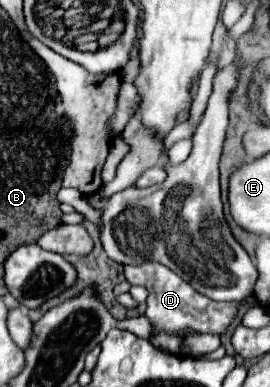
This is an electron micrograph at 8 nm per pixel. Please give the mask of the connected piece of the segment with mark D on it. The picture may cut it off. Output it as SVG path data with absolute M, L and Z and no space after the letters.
M142 262L138 266L128 264L124 266L124 276L130 284L142 284L148 288L148 300L146 300L146 316L148 320L168 332L168 334L178 334L178 330L184 328L192 328L200 334L204 332L212 332L212 334L222 334L228 324L232 322L240 302L236 304L228 304L228 302L214 302L208 296L196 292L188 282L184 282L178 274L174 274L170 268L158 264L158 262Z

